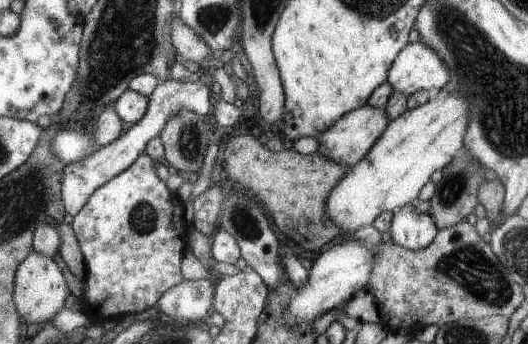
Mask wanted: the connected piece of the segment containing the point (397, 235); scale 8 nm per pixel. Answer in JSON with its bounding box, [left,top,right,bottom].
[386,204,438,251]

